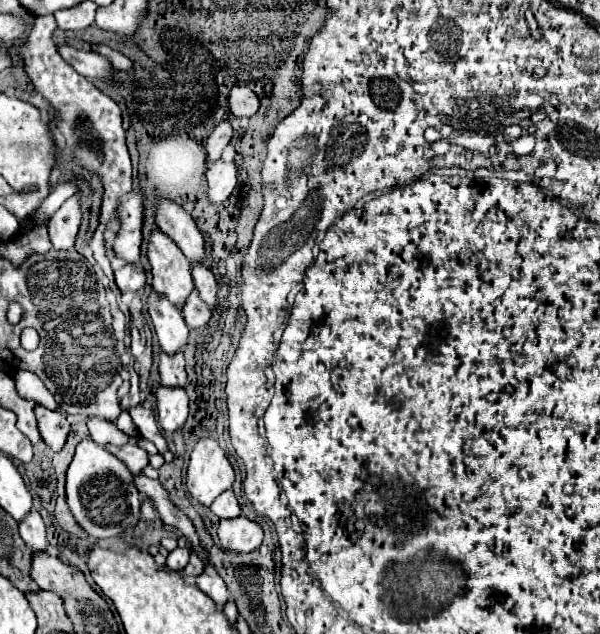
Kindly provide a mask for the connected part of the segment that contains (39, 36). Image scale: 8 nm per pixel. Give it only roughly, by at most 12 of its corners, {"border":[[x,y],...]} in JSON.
{"border":[[54,16],[20,48],[76,160],[100,170],[104,222],[132,190],[118,104],[56,50]]}

